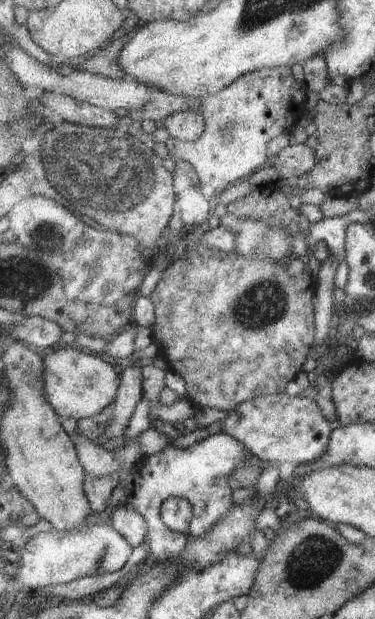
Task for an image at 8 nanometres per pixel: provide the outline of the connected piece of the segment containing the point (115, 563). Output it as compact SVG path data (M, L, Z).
M93 524L81 530L66 529L65 532L42 531L29 539L19 553L21 571L18 586L37 590L45 586L67 584L86 576L117 572L127 564L131 552L133 546L113 524Z

